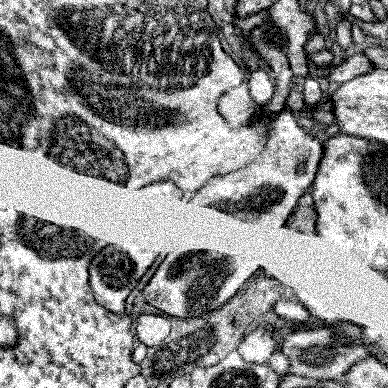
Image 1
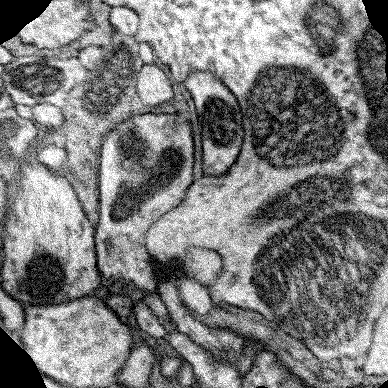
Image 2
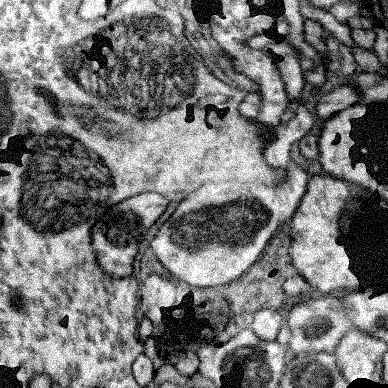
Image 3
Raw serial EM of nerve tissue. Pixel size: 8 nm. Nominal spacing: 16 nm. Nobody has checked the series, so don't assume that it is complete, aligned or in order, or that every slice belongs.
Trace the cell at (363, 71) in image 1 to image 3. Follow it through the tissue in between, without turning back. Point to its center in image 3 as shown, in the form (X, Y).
(342, 98)

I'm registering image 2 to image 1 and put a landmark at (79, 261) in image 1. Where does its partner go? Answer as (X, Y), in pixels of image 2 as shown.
(244, 96)

